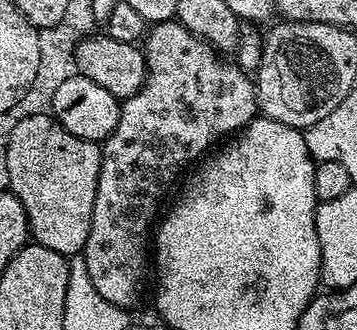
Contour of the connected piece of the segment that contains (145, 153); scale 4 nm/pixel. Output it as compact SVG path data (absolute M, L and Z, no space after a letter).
M170 20L156 23L144 39L143 53L145 84L139 88L139 92L121 102L119 124L115 124L111 136L107 136L101 146L99 188L95 188L95 212L91 212L91 232L83 251L87 273L91 275L91 284L95 284L95 292L99 292L103 300L122 308L129 308L141 294L145 258L147 262L145 245L148 242L150 245L150 234L155 226L153 213L156 212L161 197L168 192L169 185L180 176L181 169L188 162L196 163L206 153L204 150L208 146L216 147L217 138L224 134L236 135L259 114L254 79L250 75L248 78L239 67L232 66L229 60L219 56L218 51L208 46L202 38L194 36L180 22Z

